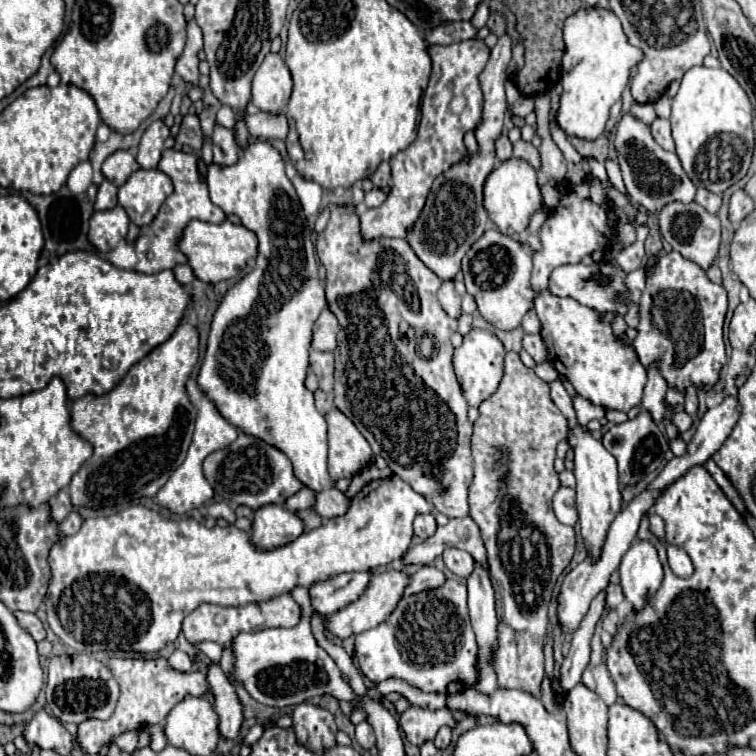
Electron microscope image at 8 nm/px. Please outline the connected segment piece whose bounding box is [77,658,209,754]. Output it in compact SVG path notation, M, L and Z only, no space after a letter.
M113 658L107 662L109 670L113 672L115 680L121 686L121 696L117 702L117 708L113 712L113 716L105 722L101 720L87 720L79 724L79 732L77 732L77 742L81 744L81 748L89 754L97 754L101 746L105 746L113 736L125 732L125 730L133 730L139 728L141 724L163 724L169 710L183 700L183 696L193 694L193 696L203 696L209 692L207 680L201 672L193 670L193 672L177 672L171 670L167 666L165 658L153 658L153 660L143 660L143 658L131 658L131 660L121 660L121 658Z

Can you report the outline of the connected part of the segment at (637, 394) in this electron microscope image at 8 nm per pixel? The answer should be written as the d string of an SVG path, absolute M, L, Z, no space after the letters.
M547 290L535 298L535 310L537 310L537 316L539 316L541 326L543 326L541 336L543 336L547 350L549 350L551 364L557 368L557 372L561 376L565 376L573 384L573 388L583 398L591 400L593 404L603 406L605 410L621 410L621 412L629 412L633 406L641 404L643 388L647 384L647 372L639 364L633 348L623 344L623 336L619 340L615 340L611 334L611 326L597 322L597 314L591 308L581 306L573 298L557 298L557 296L549 294Z

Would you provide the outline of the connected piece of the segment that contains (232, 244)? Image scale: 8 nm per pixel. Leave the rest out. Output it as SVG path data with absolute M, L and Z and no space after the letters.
M191 220L181 236L179 236L179 252L187 256L187 264L191 266L195 278L203 282L221 282L233 278L245 264L247 258L253 260L257 254L257 238L245 226L235 226L229 220L223 224L207 224L201 220Z

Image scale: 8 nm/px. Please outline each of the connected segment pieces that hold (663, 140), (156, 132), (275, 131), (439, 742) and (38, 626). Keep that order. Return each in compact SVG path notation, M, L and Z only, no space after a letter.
M657 118L657 120L651 124L651 134L653 134L653 138L655 138L655 142L657 142L659 146L663 146L665 150L675 150L675 144L673 144L673 138L671 138L669 120Z
M163 120L153 122L145 130L145 134L139 142L139 148L137 148L137 162L139 162L141 168L147 168L147 170L157 168L157 164L161 160L161 152L163 152L163 142L169 134L171 132L169 132L169 128L165 126Z
M259 112L255 116L243 116L243 120L247 120L247 132L251 136L257 138L279 138L285 140L287 138L287 120L285 116L273 116L267 112Z
M443 726L439 732L437 732L437 736L435 736L435 746L439 748L439 750L445 750L445 748L449 748L451 746L451 728L447 728L447 726Z
M15 612L15 616L17 616L17 620L19 620L19 624L27 630L27 632L31 632L31 636L37 640L37 642L41 642L43 638L45 638L45 628L43 628L43 624L41 624L41 620L35 616L35 614L27 614L27 612Z

